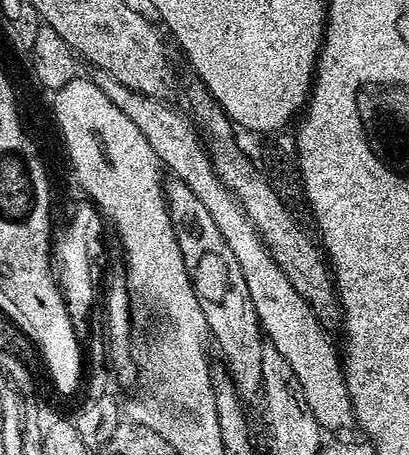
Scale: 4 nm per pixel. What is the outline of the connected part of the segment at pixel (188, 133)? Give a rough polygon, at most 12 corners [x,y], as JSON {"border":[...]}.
{"border":[[95,69],[93,80],[205,203],[262,336],[323,431],[353,421],[340,354],[293,291],[192,122]]}

